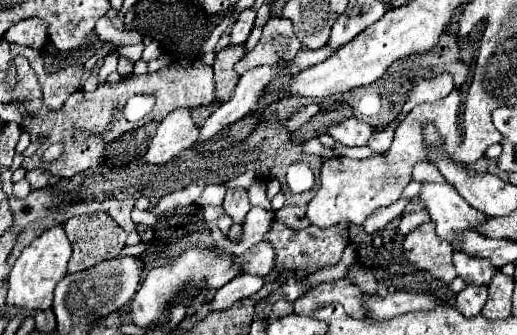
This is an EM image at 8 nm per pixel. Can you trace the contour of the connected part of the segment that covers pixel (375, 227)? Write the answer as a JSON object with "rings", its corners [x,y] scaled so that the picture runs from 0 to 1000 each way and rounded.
{"rings":[[[778,588],[770,606],[762,606],[758,618],[747,618],[747,624],[731,624],[731,636],[720,636],[716,648],[712,648],[712,660],[704,666],[704,690],[708,696],[723,696],[723,690],[735,690],[735,684],[743,684],[762,648],[770,648],[770,642],[778,642],[778,630],[785,624],[785,612],[793,606],[793,594],[785,594],[785,588]]]}

